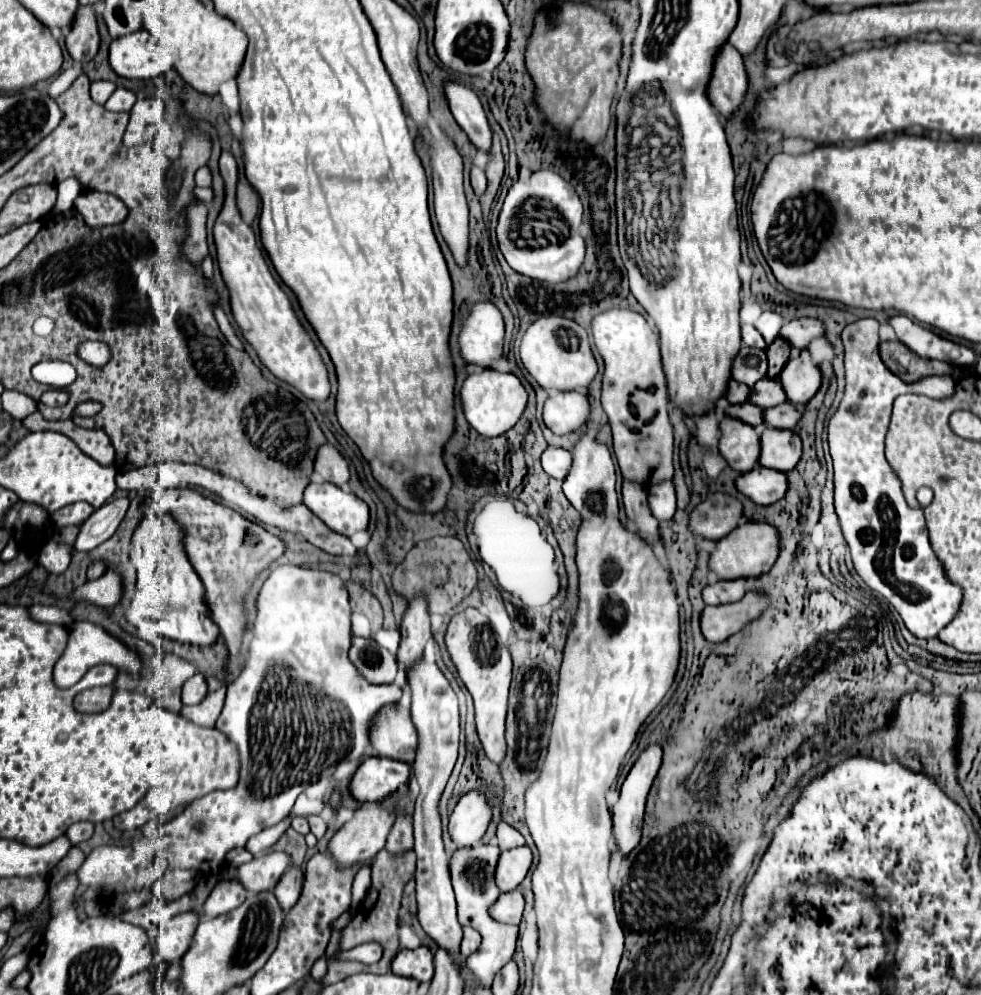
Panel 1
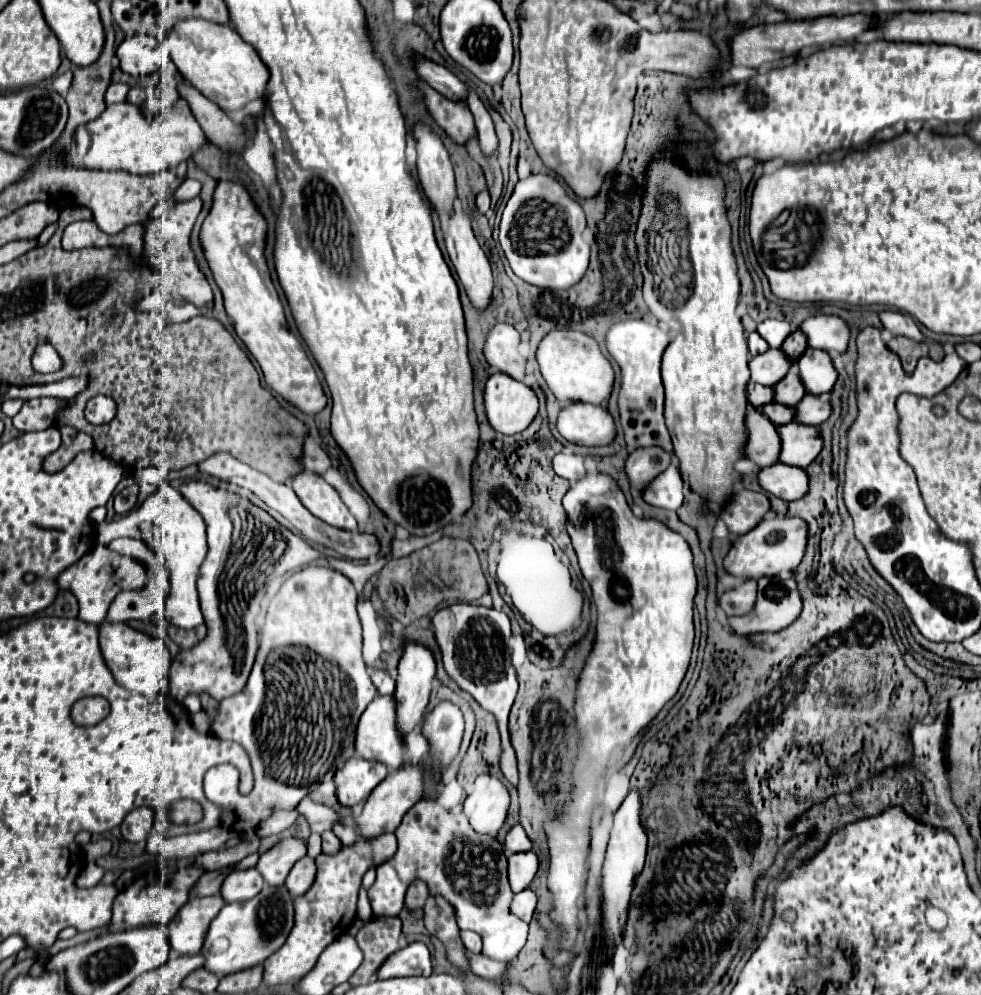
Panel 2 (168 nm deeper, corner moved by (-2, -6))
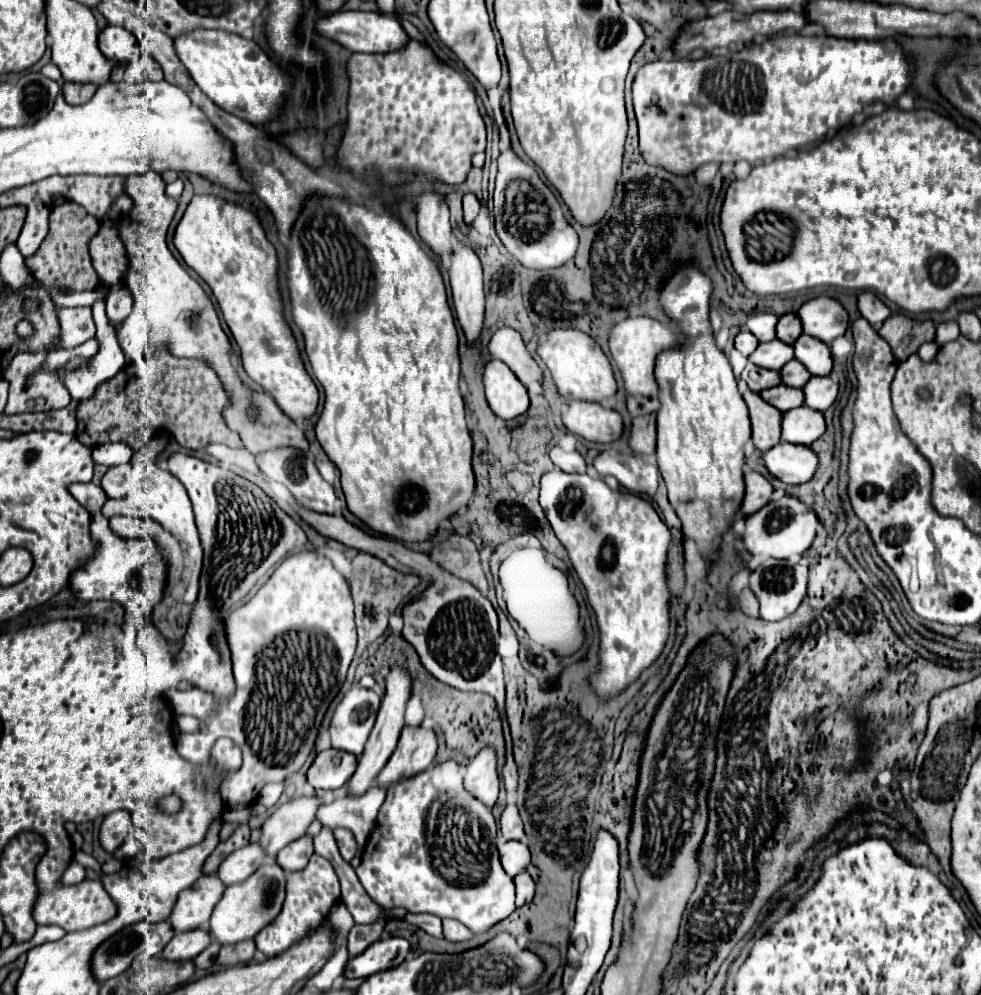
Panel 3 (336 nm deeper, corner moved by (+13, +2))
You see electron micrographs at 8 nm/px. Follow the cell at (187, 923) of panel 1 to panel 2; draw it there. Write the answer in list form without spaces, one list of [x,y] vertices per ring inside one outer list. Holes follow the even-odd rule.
[[[221,896],[189,900],[167,926],[173,956],[199,954],[203,946],[203,936],[207,934],[211,920],[219,914],[221,908],[223,908]]]

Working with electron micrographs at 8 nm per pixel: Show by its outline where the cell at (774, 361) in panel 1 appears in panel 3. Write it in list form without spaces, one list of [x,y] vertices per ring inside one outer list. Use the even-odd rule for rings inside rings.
[[[790,312],[790,314],[784,314],[780,316],[778,320],[778,338],[786,344],[794,344],[796,338],[802,334],[802,324],[800,324],[800,318],[798,314]]]

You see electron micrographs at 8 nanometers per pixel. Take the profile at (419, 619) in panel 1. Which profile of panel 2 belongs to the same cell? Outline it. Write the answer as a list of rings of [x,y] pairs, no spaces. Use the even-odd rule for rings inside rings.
[[[419,642],[405,644],[403,656],[399,660],[397,690],[393,694],[399,710],[399,728],[403,728],[403,734],[409,734],[421,722],[423,710],[429,702],[433,678],[433,652]]]

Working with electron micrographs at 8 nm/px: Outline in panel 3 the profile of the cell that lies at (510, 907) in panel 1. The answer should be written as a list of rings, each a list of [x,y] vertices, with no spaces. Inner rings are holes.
[[[524,870],[514,878],[514,882],[516,882],[516,906],[524,906],[524,904],[532,902],[534,890],[536,890],[532,876]]]

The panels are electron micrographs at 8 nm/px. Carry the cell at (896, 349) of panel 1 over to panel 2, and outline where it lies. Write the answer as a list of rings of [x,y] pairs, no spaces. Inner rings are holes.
[[[895,336],[895,338],[891,338],[887,342],[887,348],[899,356],[901,366],[903,366],[903,370],[907,374],[911,374],[915,370],[917,360],[923,358],[923,356],[929,356],[935,362],[943,360],[943,348],[941,348],[941,344],[929,344],[929,342],[915,344],[913,340],[907,340],[903,336]]]

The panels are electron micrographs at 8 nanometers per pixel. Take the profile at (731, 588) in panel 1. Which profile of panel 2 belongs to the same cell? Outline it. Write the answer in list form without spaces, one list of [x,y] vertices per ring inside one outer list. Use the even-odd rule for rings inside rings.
[[[747,580],[741,586],[723,592],[719,598],[719,608],[727,616],[743,616],[749,614],[751,608],[755,606],[755,596],[757,596],[757,582]]]

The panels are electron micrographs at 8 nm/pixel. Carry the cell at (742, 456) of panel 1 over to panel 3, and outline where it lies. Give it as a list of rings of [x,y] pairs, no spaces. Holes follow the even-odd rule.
[[[746,390],[742,396],[744,396],[744,402],[748,404],[748,410],[750,410],[752,442],[758,450],[766,452],[780,442],[782,414],[774,406],[766,404],[762,400],[762,396],[752,390]]]

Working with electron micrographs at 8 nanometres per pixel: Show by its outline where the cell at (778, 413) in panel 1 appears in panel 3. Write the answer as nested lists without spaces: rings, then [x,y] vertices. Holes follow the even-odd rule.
[[[812,376],[808,380],[808,384],[804,386],[804,394],[806,394],[806,406],[816,408],[816,410],[828,410],[836,396],[838,396],[838,382],[834,382],[828,376]]]

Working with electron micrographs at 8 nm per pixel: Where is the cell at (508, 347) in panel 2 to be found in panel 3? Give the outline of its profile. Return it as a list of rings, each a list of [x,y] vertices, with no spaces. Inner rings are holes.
[[[502,328],[498,330],[492,340],[490,340],[490,354],[494,358],[504,360],[512,372],[522,380],[524,386],[528,384],[542,384],[542,370],[536,364],[536,360],[532,358],[532,354],[528,352],[522,336],[512,330],[512,328]]]

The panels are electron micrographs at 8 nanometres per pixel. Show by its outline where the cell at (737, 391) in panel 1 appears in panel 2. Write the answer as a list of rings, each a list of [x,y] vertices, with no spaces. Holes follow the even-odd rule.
[[[749,382],[749,386],[747,386],[747,402],[749,402],[751,406],[755,406],[755,408],[761,408],[763,404],[773,402],[773,392],[771,392],[771,388],[767,388],[767,386],[751,384],[751,382]]]

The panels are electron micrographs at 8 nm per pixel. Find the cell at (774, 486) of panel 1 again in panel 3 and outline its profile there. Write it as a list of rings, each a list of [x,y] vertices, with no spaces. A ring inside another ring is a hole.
[[[780,442],[764,452],[764,462],[776,478],[786,484],[804,484],[816,474],[820,460],[818,454],[804,444]]]

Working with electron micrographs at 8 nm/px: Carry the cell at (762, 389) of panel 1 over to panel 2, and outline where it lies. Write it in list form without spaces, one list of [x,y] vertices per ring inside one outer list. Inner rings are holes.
[[[795,364],[787,372],[787,376],[773,386],[773,392],[775,392],[773,402],[783,406],[795,406],[803,398],[805,392],[803,392],[803,384],[799,384],[799,370],[795,368]]]

